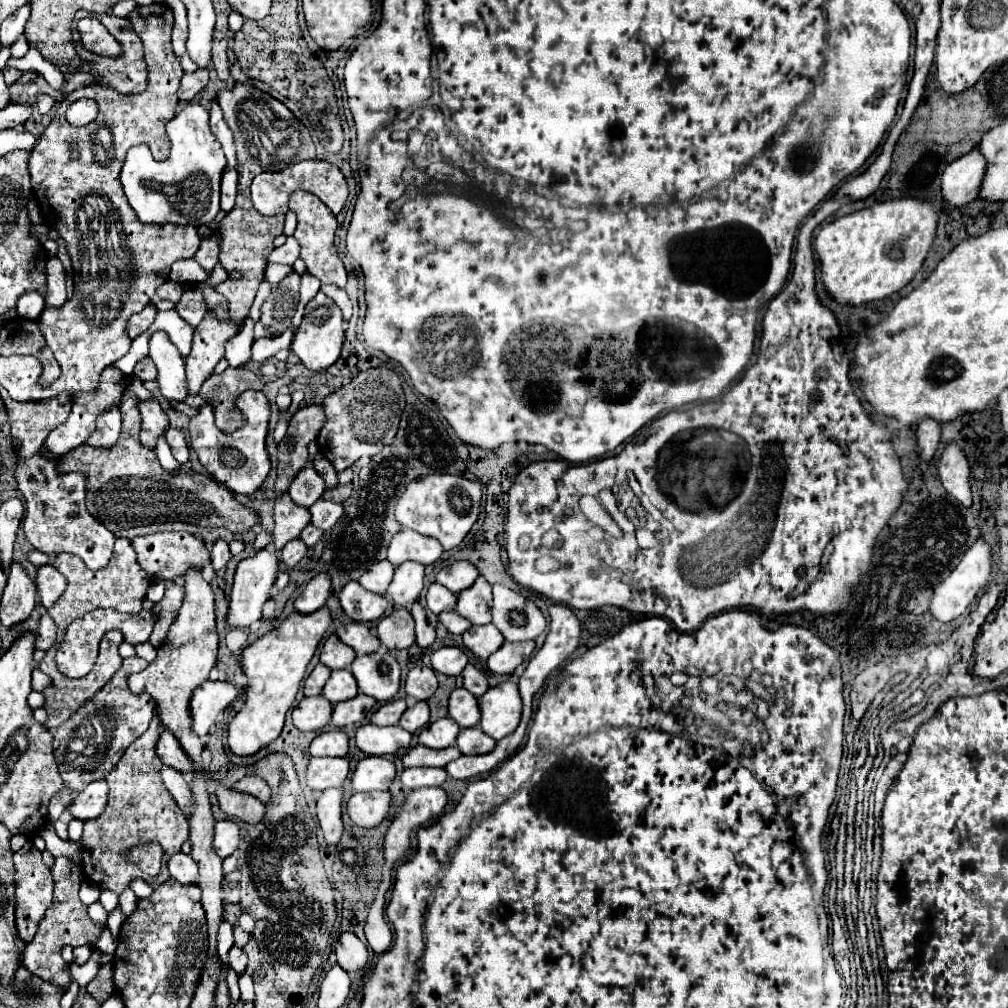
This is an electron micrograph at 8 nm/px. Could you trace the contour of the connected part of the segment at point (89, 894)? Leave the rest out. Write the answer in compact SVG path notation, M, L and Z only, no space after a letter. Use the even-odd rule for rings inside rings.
M83 880L81 890L79 890L79 896L81 896L81 900L83 900L87 906L91 906L93 902L97 902L97 900L99 900L99 894L101 894L101 890L95 888L95 884L87 884L87 880Z

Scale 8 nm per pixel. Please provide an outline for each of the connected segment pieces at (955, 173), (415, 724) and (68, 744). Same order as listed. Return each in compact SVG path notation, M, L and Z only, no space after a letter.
M979 148L951 162L941 176L941 198L947 208L961 208L977 198L985 176L985 160Z
M415 702L403 712L403 716L399 720L399 726L403 726L405 730L409 730L413 734L413 732L425 728L427 722L429 722L429 706L427 706L427 702Z
M125 658L113 678L99 692L95 692L95 696L91 696L91 700L87 700L87 704L83 704L83 708L75 712L75 716L67 718L53 732L53 754L57 758L59 774L65 786L79 792L89 782L103 780L115 768L129 744L149 728L149 722L153 720L157 708L155 700L151 700L151 696L147 694L133 696L127 688L127 676L145 668L147 662L143 658Z

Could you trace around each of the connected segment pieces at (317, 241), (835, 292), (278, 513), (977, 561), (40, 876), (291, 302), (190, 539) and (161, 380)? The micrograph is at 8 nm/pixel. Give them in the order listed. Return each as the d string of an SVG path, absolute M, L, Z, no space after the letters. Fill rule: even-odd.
M295 190L291 194L289 208L297 214L297 220L299 220L293 236L297 238L297 242L301 246L301 260L305 262L307 272L317 276L321 280L321 284L335 284L339 288L345 288L347 270L335 250L335 230L337 230L335 216L329 212L329 208L323 202L317 200L317 196L313 196L311 192L303 192L303 190Z
M915 198L887 200L837 218L819 230L813 244L825 292L843 306L859 306L899 292L921 268L935 238L935 230L935 208Z
M288 493L277 498L274 506L273 544L281 550L287 542L299 538L299 532L309 524L311 514L307 508L295 506Z
M979 538L967 550L967 554L961 558L957 568L935 588L935 592L931 596L931 604L929 604L931 616L935 616L935 620L939 620L939 622L951 622L951 620L959 618L961 614L965 614L967 608L973 604L977 592L989 582L989 576L991 576L991 548L987 542L983 542Z
M25 842L25 846L13 854L13 864L15 864L15 900L17 900L15 926L19 932L19 938L23 942L29 942L35 936L37 926L43 920L43 914L53 900L53 876L51 876L51 870L43 864L41 852L31 842Z
M291 272L273 286L269 298L261 306L261 322L269 336L279 336L291 326L291 318L299 304L299 274Z
M181 530L181 532L155 532L147 536L137 536L131 540L135 552L137 552L137 562L141 568L155 580L175 580L177 576L183 576L191 566L205 568L209 564L209 550L205 548L203 540L197 536Z
M153 332L149 340L149 356L157 366L157 384L161 394L167 400L181 402L187 396L187 380L185 380L185 360L179 354L177 346L169 340L167 332Z

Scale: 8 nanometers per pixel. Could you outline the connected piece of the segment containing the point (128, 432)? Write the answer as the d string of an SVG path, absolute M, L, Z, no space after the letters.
M125 390L119 410L123 414L123 426L115 446L91 448L83 444L57 460L59 472L81 470L87 474L91 486L99 486L95 488L97 492L87 490L87 510L99 518L105 528L117 534L119 530L133 526L147 526L157 522L189 522L195 526L225 526L231 532L247 532L259 524L259 516L247 506L239 504L225 484L197 472L167 472L159 464L157 454L139 442L141 420L135 394Z

